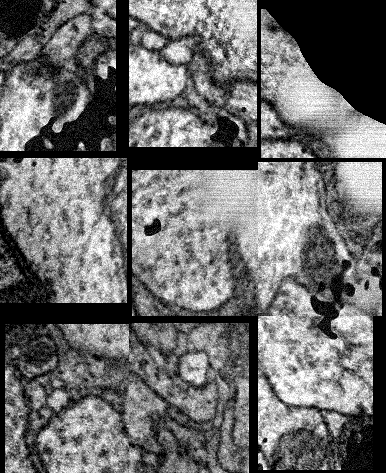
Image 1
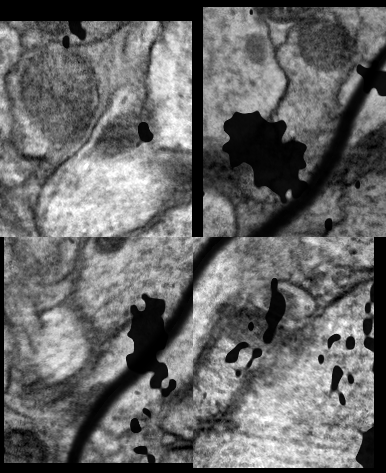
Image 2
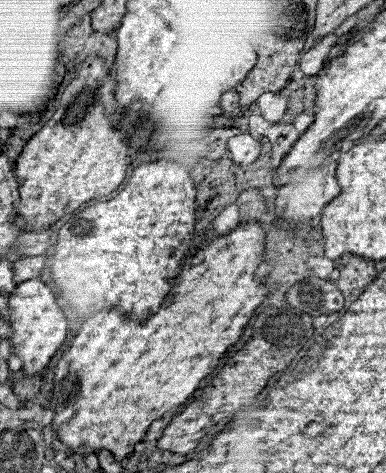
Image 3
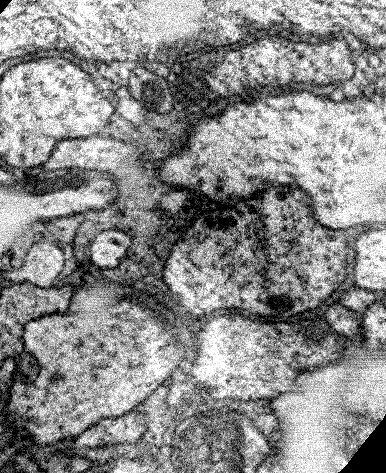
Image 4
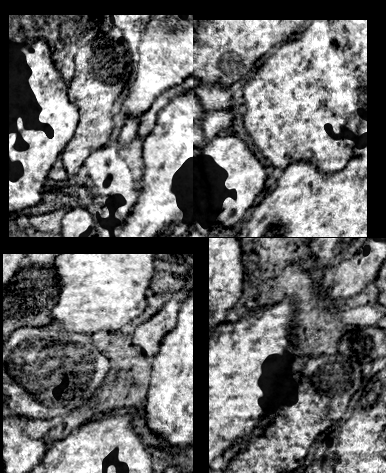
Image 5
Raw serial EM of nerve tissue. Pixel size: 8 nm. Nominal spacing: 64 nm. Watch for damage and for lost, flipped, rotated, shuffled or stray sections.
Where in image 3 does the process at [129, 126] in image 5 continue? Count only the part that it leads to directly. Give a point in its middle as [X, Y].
[314, 62]

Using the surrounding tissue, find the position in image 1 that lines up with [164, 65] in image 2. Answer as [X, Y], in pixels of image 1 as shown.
[349, 318]

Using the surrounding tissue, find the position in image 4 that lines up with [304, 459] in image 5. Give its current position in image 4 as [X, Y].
[263, 41]

